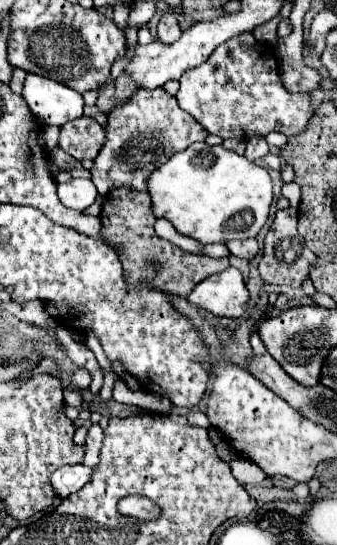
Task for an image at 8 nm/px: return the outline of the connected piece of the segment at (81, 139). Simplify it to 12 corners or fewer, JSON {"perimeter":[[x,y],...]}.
{"perimeter":[[89,117],[61,127],[59,147],[75,159],[95,159],[105,139]]}

